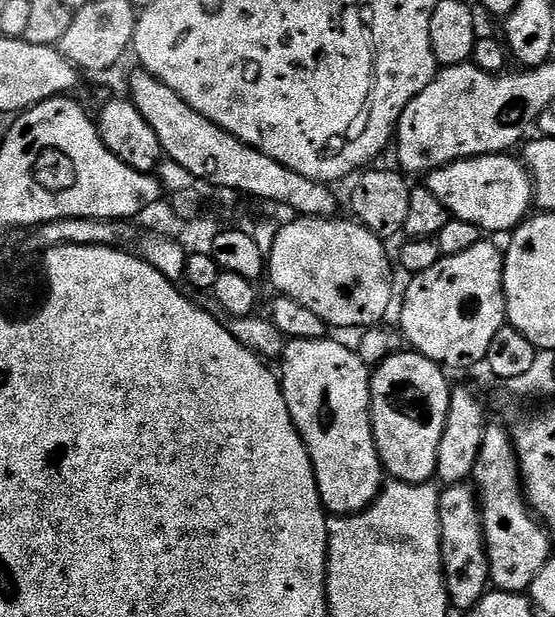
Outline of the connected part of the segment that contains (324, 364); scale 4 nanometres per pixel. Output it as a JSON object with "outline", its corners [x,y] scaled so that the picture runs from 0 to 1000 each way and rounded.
{"outline":[[[591,546],[577,548],[575,551],[521,551],[512,556],[512,574],[503,582],[503,611],[506,614],[506,634],[517,648],[517,668],[524,668],[524,681],[532,687],[532,694],[539,700],[539,707],[546,713],[546,720],[553,726],[553,733],[560,739],[560,752],[568,765],[568,778],[575,791],[575,804],[584,817],[587,828],[595,835],[613,836],[618,833],[645,833],[650,827],[659,827],[668,815],[679,809],[690,786],[690,757],[683,746],[683,733],[676,720],[676,707],[672,705],[672,676],[665,666],[668,655],[668,629],[665,616],[668,611],[667,595],[654,590],[654,583],[647,579],[641,566],[620,561],[614,554],[593,554]]]}

